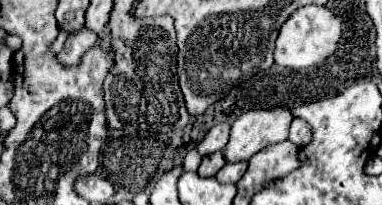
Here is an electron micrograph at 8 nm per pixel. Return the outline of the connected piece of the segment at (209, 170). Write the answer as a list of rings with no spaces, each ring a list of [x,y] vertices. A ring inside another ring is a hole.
[[[220,151],[212,153],[212,155],[206,155],[206,157],[202,157],[202,163],[198,167],[198,175],[200,177],[214,177],[224,165],[226,165],[226,161],[224,161]]]

